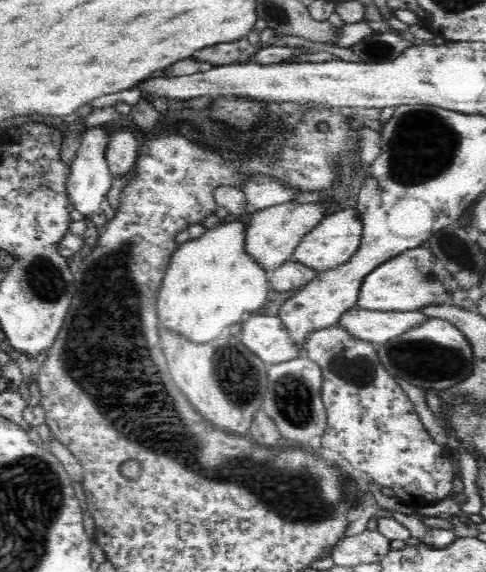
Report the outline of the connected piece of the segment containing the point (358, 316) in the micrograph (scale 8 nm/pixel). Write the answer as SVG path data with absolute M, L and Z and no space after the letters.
M351 308L340 317L338 326L350 334L373 344L382 344L428 321L426 314L417 311L388 312Z

